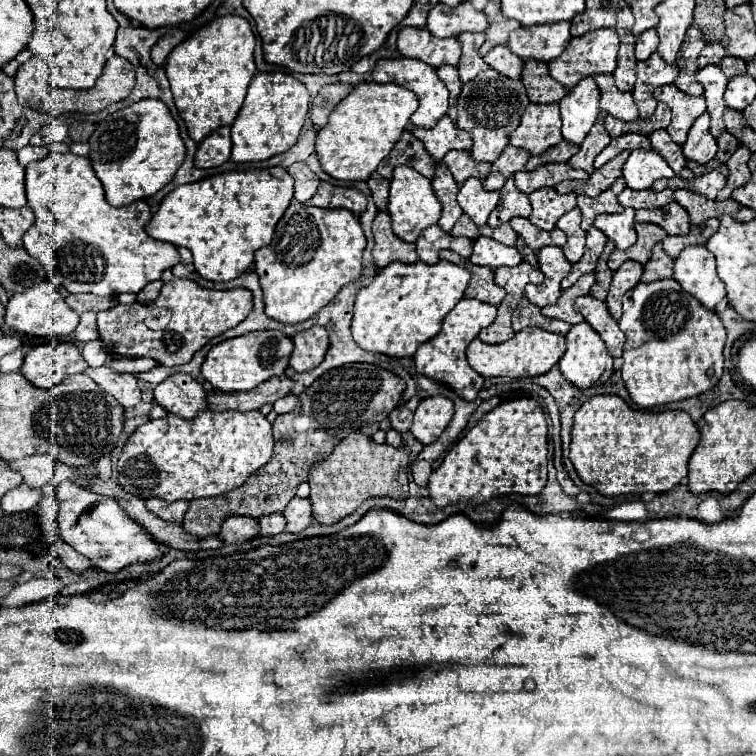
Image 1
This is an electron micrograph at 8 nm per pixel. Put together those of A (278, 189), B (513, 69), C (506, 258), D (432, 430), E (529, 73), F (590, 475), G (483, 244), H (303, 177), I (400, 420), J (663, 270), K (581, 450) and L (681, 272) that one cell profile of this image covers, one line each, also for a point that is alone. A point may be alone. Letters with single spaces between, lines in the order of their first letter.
A
B
C G
D
E
F K
H
I
J
L

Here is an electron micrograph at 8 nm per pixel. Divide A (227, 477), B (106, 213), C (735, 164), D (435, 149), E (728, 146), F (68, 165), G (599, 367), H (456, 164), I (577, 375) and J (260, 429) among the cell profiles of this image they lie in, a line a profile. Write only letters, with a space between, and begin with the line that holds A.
A J
B F
C
D
E
G I
H

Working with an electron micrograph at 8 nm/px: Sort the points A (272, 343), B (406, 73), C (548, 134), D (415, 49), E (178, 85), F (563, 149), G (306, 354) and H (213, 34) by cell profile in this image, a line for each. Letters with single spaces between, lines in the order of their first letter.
A
B
C
D
E H
F
G

